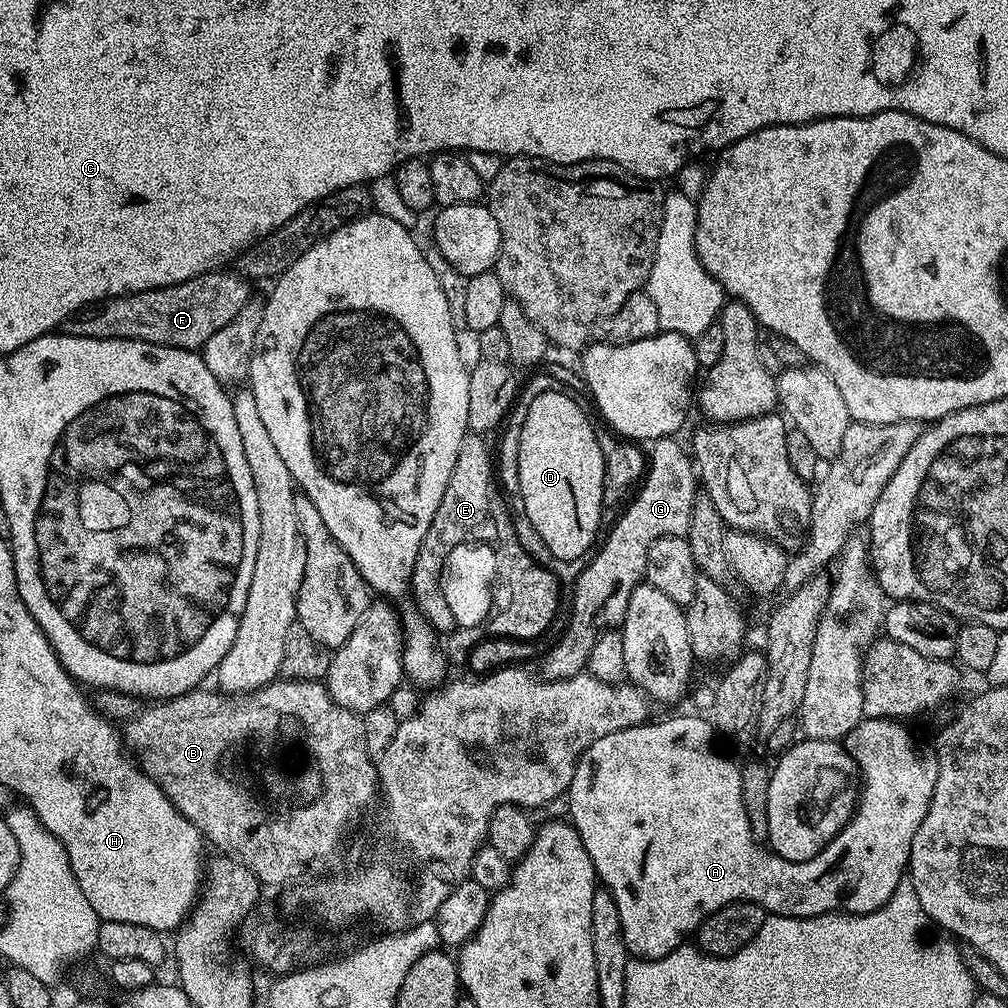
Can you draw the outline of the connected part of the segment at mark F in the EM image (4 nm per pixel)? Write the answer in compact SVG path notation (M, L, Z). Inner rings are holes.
M217 270L190 278L181 284L129 292L103 302L85 306L64 321L62 328L69 336L99 340L141 340L167 348L203 349L210 334L234 320L250 299L249 281L232 270Z

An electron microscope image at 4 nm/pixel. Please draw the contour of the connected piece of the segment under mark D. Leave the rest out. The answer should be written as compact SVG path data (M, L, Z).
M561 390L538 394L538 398L530 402L530 410L526 410L526 422L520 424L518 438L518 499L524 507L524 516L529 526L536 531L537 538L548 547L549 554L556 560L576 560L584 555L587 557L597 543L600 512L605 511L604 459L598 446L596 428L566 392Z

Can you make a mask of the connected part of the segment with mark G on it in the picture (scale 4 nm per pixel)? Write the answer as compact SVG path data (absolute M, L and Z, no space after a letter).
M665 438L651 445L650 463L638 491L631 497L627 507L619 513L620 521L609 530L608 541L604 545L599 545L600 553L598 548L595 555L587 561L589 564L581 570L580 577L576 580L576 593L572 596L572 617L568 620L568 629L558 636L552 649L542 658L543 675L547 679L565 680L571 676L581 675L587 669L590 650L594 650L594 642L600 633L623 625L630 594L636 589L637 584L645 579L646 554L650 554L650 546L654 546L654 542L663 536L687 537L690 514L698 495L698 473L694 467L693 457L686 451L685 445L683 448L678 441L676 438Z

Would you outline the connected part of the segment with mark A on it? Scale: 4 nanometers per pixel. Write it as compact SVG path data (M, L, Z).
M672 716L669 720L660 720L657 724L645 722L618 730L614 734L606 734L606 738L598 738L594 746L580 757L576 764L576 773L572 784L568 787L570 823L579 832L582 846L586 846L586 854L590 854L590 862L594 866L599 883L607 888L618 906L618 918L622 922L622 934L626 938L626 946L633 957L642 960L660 960L680 947L695 933L709 912L718 910L727 904L739 900L749 900L773 916L793 916L794 918L814 918L825 916L828 912L847 912L853 916L861 916L867 912L878 910L894 894L894 890L905 879L908 872L908 859L914 842L914 834L918 834L918 826L922 826L922 818L926 818L926 810L930 810L930 798L934 794L934 782L938 782L938 762L936 753L928 748L907 728L907 723L895 720L861 720L846 738L846 751L856 764L858 773L858 799L856 810L851 820L840 829L827 846L814 858L806 862L794 862L781 856L770 854L769 849L750 830L750 818L746 818L746 806L742 806L742 782L740 768L732 765L722 753L716 752L712 745L714 728L707 719L700 716Z

